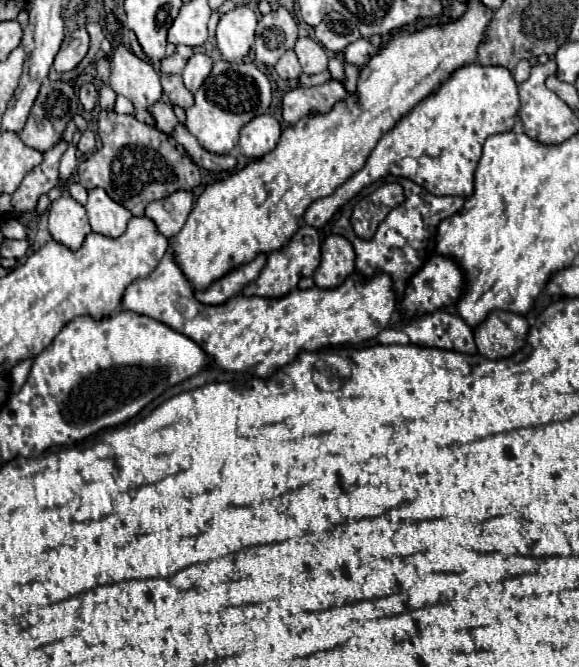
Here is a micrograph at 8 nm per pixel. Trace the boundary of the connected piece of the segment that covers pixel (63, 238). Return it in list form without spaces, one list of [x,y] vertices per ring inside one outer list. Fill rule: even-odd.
[[[62,195],[50,205],[48,231],[54,241],[62,243],[64,247],[72,251],[80,249],[82,241],[90,233],[86,209],[78,201],[72,201],[72,197]]]

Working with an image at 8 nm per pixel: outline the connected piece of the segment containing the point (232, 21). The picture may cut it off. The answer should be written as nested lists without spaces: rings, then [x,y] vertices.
[[[248,5],[236,7],[234,11],[222,15],[216,27],[218,53],[226,61],[242,61],[254,43],[256,15]]]

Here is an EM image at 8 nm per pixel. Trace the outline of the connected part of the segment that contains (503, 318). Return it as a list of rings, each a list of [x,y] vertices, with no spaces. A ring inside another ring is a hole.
[[[494,311],[474,329],[478,353],[492,361],[510,357],[524,347],[528,329],[530,325],[522,315]]]

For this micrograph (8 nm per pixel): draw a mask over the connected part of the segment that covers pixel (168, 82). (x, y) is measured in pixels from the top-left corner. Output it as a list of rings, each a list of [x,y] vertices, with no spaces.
[[[176,75],[176,77],[162,77],[162,89],[164,89],[164,95],[170,99],[172,105],[178,105],[182,109],[188,109],[188,107],[194,105],[194,97],[184,87],[184,81],[182,81],[180,75]]]

